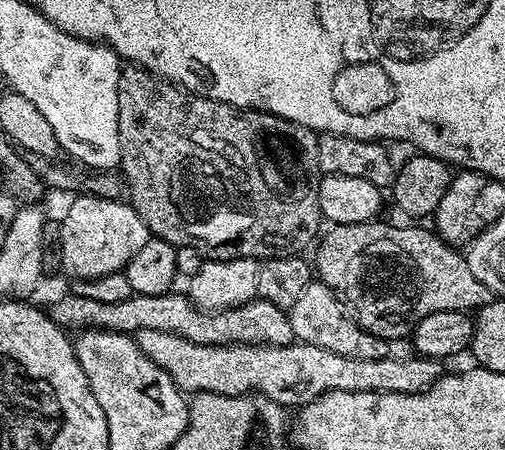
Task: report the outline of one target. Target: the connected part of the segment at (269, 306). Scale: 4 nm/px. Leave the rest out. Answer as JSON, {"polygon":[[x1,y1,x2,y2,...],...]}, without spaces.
{"polygon":[[128,294,128,299,94,299,91,295,63,295,49,306,49,314,57,326,64,329,119,331,131,335,141,329,161,329,161,333,177,333,194,343,230,347,237,343,253,343,268,347,284,347,296,342,291,316,273,301,254,298,240,307,224,311,205,311,190,302,186,294,165,295]]}

